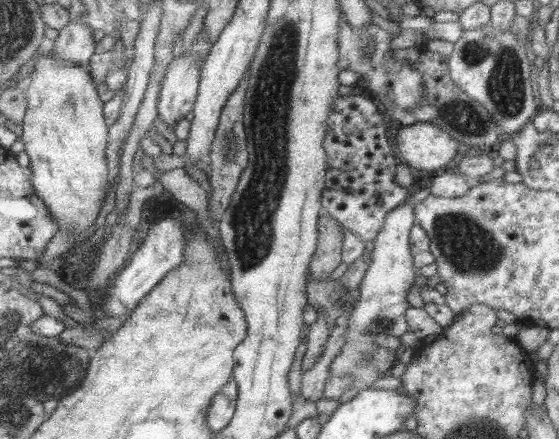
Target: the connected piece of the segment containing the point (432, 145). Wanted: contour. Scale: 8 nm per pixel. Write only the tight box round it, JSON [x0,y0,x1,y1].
[397,122,463,171]

